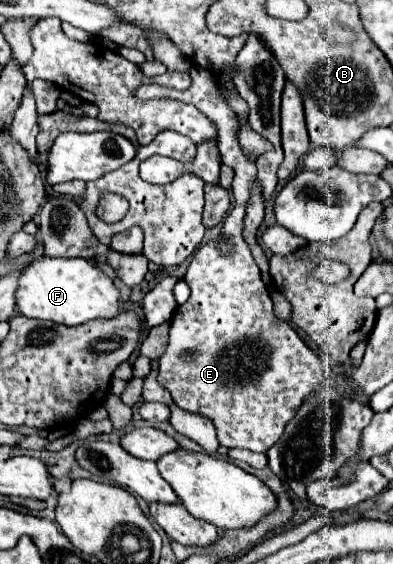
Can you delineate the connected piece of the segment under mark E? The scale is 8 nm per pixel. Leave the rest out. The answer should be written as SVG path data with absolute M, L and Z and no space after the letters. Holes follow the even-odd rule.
M192 66L190 78L192 86L184 92L158 84L142 84L134 90L134 96L138 100L168 98L194 104L216 122L220 156L224 164L236 170L232 182L234 208L226 216L220 232L222 238L228 238L232 252L224 254L218 248L218 240L210 240L194 254L184 276L192 294L174 310L168 348L158 366L158 382L172 394L182 410L212 420L220 446L266 452L278 442L304 396L318 388L312 372L314 368L320 368L320 384L324 384L324 360L300 340L288 322L278 320L272 312L272 300L260 278L260 270L242 238L242 222L256 180L256 164L244 156L238 144L236 130L240 124L224 98L220 98L216 76L202 66ZM184 352L192 356L184 360Z

